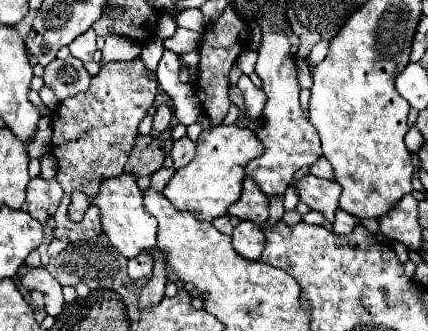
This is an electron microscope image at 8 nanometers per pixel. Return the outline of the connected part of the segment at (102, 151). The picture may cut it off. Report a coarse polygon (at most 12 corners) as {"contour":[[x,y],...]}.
{"contour":[[110,62],[52,114],[64,198],[54,238],[98,236],[100,210],[68,220],[72,190],[116,178],[158,82]]}

